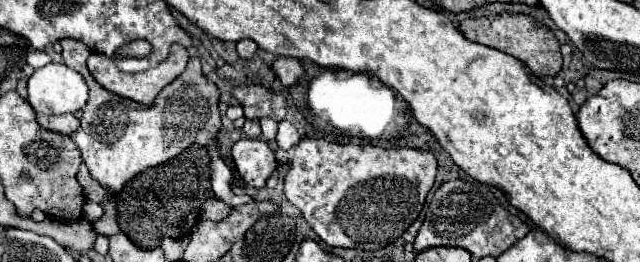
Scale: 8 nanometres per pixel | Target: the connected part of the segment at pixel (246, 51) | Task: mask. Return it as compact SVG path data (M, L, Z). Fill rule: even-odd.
M245 38L245 40L241 40L241 42L237 44L237 52L239 52L241 58L251 58L251 56L257 52L257 44L255 44L253 40Z

